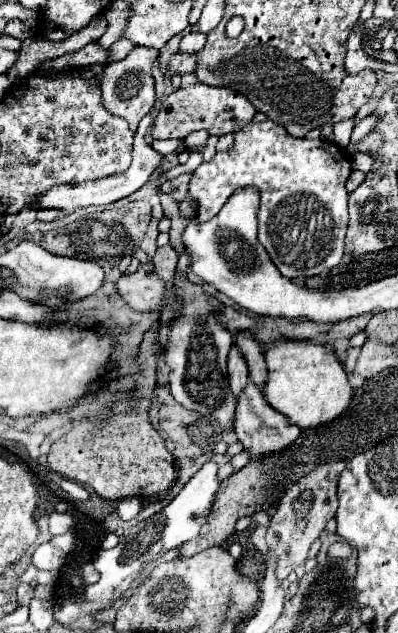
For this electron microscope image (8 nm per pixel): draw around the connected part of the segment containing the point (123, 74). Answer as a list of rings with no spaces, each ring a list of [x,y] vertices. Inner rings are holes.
[[[137,47],[129,57],[117,63],[109,63],[103,73],[101,85],[101,101],[105,109],[117,117],[123,117],[129,123],[129,129],[135,133],[139,121],[151,111],[155,103],[155,81],[153,81],[153,61],[157,59],[159,49],[153,47]]]

